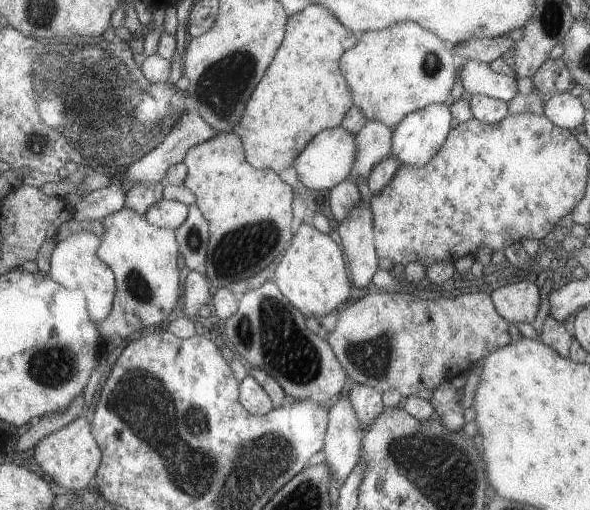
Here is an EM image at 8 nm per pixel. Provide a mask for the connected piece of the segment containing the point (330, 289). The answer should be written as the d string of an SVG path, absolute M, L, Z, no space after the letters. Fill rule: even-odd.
M303 223L299 225L289 248L276 265L272 279L295 309L306 318L326 315L328 311L338 307L350 293L346 263L342 259L342 251L338 249L338 245L328 234L320 233Z

